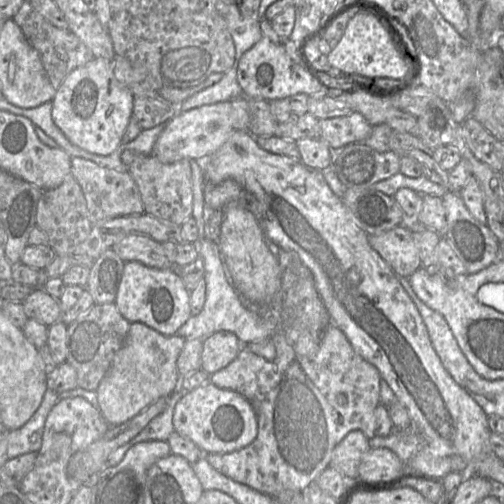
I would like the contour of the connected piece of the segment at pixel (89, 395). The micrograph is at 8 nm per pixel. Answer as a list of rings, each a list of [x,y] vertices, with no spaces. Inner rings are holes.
[[[77,387],[69,392],[65,391],[57,395],[53,390],[47,389],[42,403],[33,417],[21,428],[7,432],[9,459],[30,452],[37,452],[41,447],[42,434],[49,412],[59,400],[71,397],[82,397],[97,407],[97,393],[95,391]]]

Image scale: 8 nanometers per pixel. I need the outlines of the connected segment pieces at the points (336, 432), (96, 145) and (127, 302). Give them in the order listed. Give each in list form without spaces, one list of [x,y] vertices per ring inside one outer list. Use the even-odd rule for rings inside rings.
[[[330,324],[323,332],[319,343],[319,349],[313,357],[301,357],[300,359],[297,359],[292,346],[287,343],[283,333],[275,333],[270,338],[261,342],[246,344],[243,346],[238,357],[226,367],[211,374],[208,382],[219,388],[238,392],[251,402],[257,414],[257,436],[251,444],[239,450],[229,453],[208,453],[204,454],[203,457],[206,458],[214,469],[225,476],[271,497],[277,496],[284,491],[301,492],[305,487],[314,482],[328,466],[330,466],[334,448],[349,432],[353,430],[360,430],[368,437],[368,439],[377,435],[375,409],[380,404],[381,381],[382,378],[378,369],[356,353],[345,334],[332,324]]]
[[[94,58],[84,66],[73,70],[56,88],[51,100],[52,119],[66,138],[75,146],[97,155],[109,155],[122,144],[122,136],[132,119],[135,97],[121,84],[114,74],[114,59]]]
[[[138,261],[125,262],[114,304],[129,322],[143,323],[166,336],[175,336],[176,331],[192,316],[189,291],[175,268],[151,268]]]

